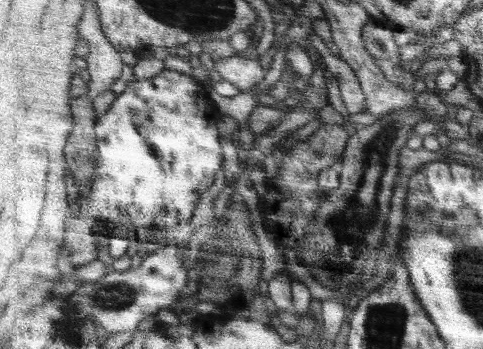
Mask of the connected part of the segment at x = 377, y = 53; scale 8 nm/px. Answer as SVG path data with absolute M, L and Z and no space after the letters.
M371 21L363 33L366 48L378 60L398 57L402 46L394 38L395 29L388 29Z

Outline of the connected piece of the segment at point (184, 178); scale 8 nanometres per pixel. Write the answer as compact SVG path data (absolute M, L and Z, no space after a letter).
M165 69L158 76L149 78L148 80L134 80L128 84L127 89L117 96L114 103L111 105L107 113L100 117L97 122L97 139L98 148L94 152L96 161L96 174L93 178L92 188L88 194L84 194L82 198L79 198L77 202L80 204L79 210L81 211L81 217L92 216L95 222L102 222L104 225L110 228L124 229L128 228L146 228L148 226L154 227L155 225L172 226L172 224L190 223L194 218L194 212L198 208L198 202L202 198L202 194L209 188L214 186L216 178L218 178L218 172L224 170L224 148L222 148L222 136L220 136L220 130L218 130L218 122L220 118L212 118L216 116L215 102L208 100L208 90L202 88L202 82L178 72L178 70Z

